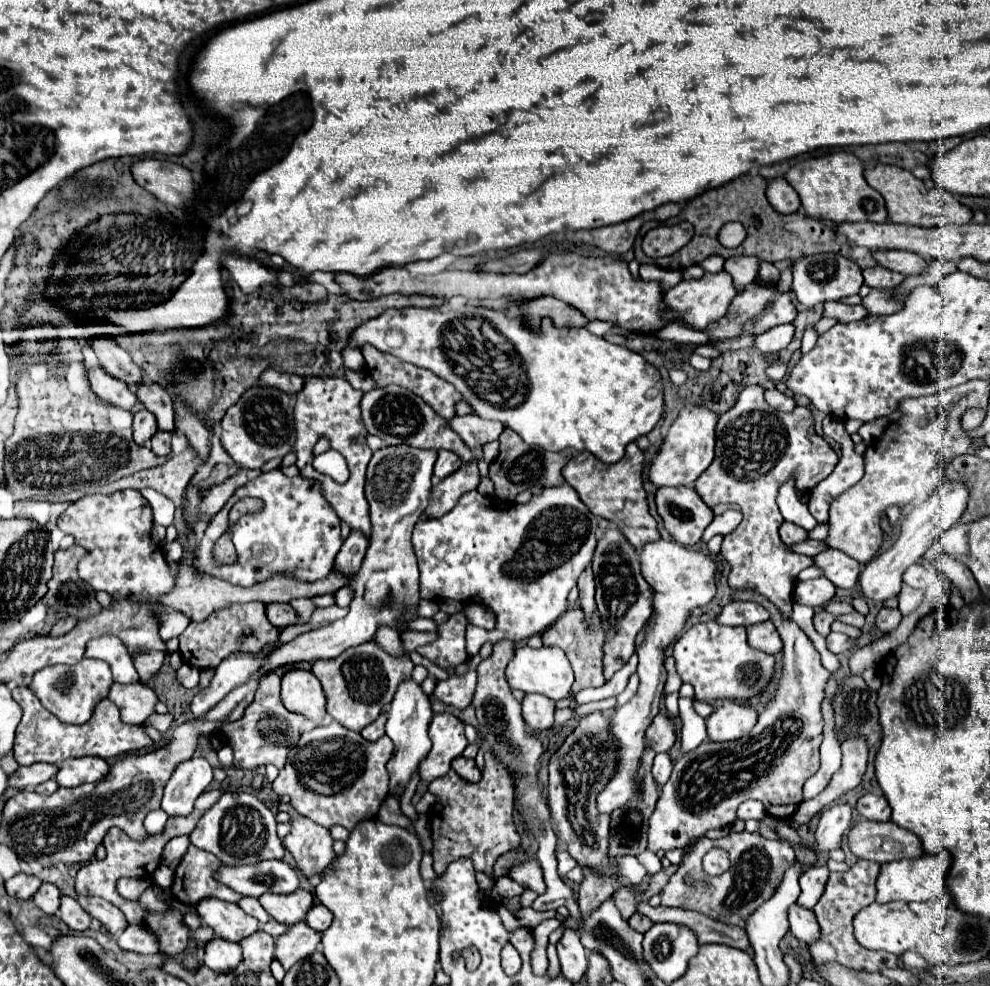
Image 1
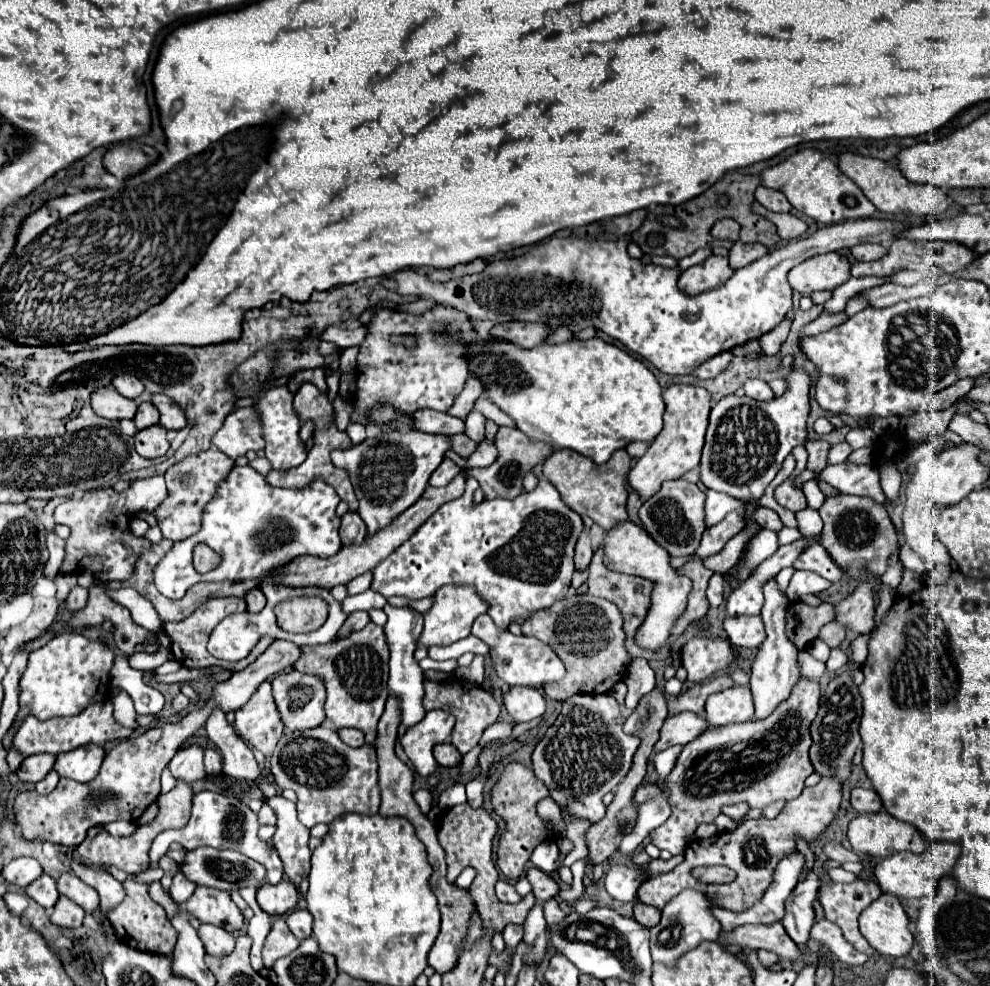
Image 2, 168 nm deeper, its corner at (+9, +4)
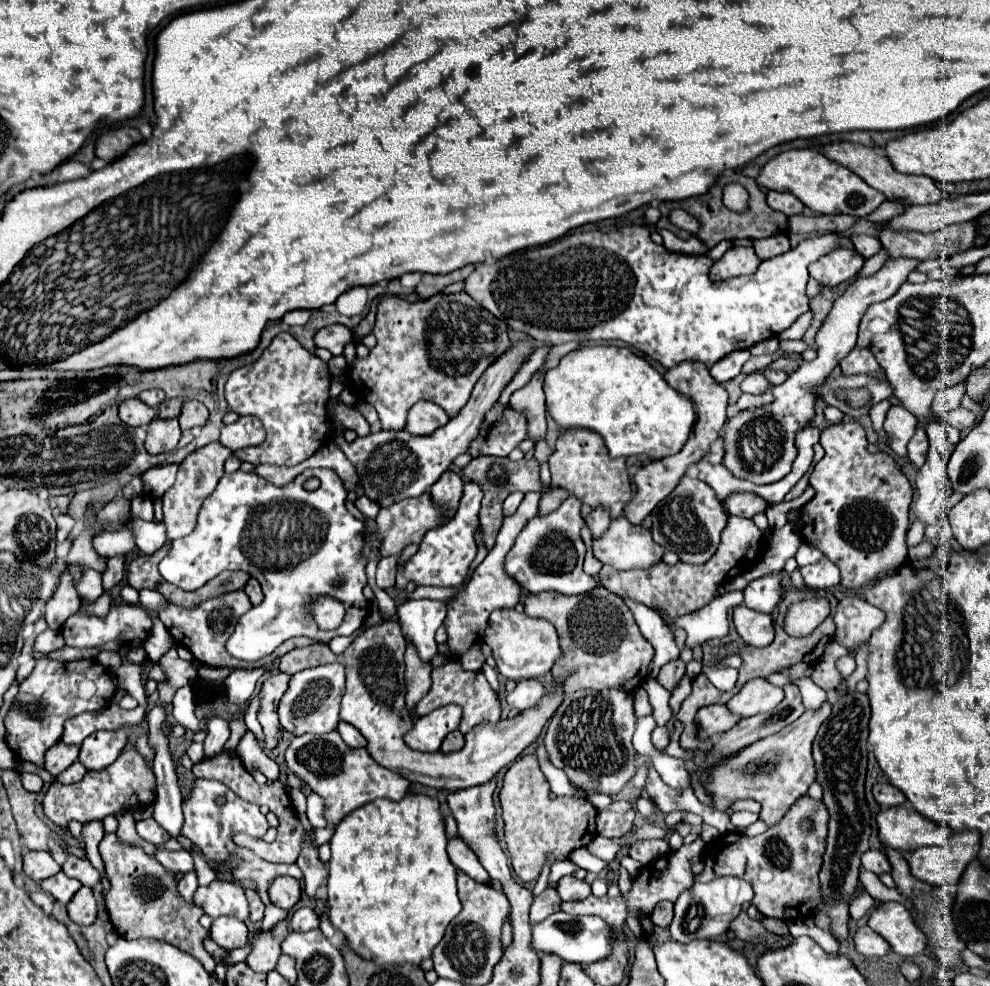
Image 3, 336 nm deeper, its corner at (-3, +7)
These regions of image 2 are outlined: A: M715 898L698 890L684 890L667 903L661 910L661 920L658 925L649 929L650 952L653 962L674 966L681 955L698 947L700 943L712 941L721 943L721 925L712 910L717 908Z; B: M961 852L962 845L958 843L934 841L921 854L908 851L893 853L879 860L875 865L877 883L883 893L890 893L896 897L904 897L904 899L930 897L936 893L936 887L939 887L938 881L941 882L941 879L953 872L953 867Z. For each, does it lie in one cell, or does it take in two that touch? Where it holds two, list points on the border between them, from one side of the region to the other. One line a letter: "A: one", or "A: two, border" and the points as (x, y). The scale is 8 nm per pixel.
A: one
B: one

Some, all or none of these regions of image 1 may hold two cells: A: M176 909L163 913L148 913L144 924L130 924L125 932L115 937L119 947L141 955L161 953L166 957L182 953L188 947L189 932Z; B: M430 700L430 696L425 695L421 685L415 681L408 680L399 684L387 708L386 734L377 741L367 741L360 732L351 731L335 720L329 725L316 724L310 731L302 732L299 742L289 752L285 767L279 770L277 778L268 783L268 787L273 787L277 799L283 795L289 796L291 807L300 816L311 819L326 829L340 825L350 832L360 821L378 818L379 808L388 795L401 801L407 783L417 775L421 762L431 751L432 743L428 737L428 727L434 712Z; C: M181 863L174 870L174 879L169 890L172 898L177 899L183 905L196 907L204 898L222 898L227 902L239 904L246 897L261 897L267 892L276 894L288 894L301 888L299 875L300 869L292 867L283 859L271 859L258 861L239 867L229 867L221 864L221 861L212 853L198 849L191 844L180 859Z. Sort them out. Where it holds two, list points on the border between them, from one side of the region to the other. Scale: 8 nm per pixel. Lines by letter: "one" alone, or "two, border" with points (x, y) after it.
A: two, border (143, 925), (146, 925), (156, 934), (159, 946)
B: two, border (385, 734), (390, 738), (393, 745), (392, 753), (385, 763), (389, 794)
C: two, border (222, 864), (215, 872), (214, 877), (244, 895)

